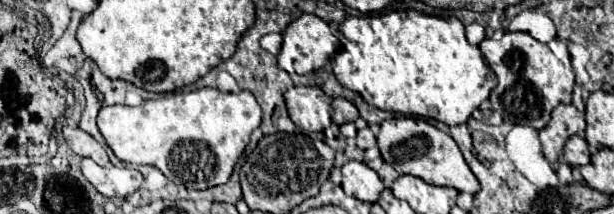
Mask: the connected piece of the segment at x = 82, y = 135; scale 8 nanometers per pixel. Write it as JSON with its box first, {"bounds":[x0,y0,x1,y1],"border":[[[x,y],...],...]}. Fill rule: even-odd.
{"bounds":[63,127,109,165],"border":[[[63,127],[63,135],[67,145],[81,157],[89,157],[93,159],[97,165],[107,165],[109,157],[105,153],[105,149],[91,137],[87,135],[83,129],[73,129],[73,127]]]}

